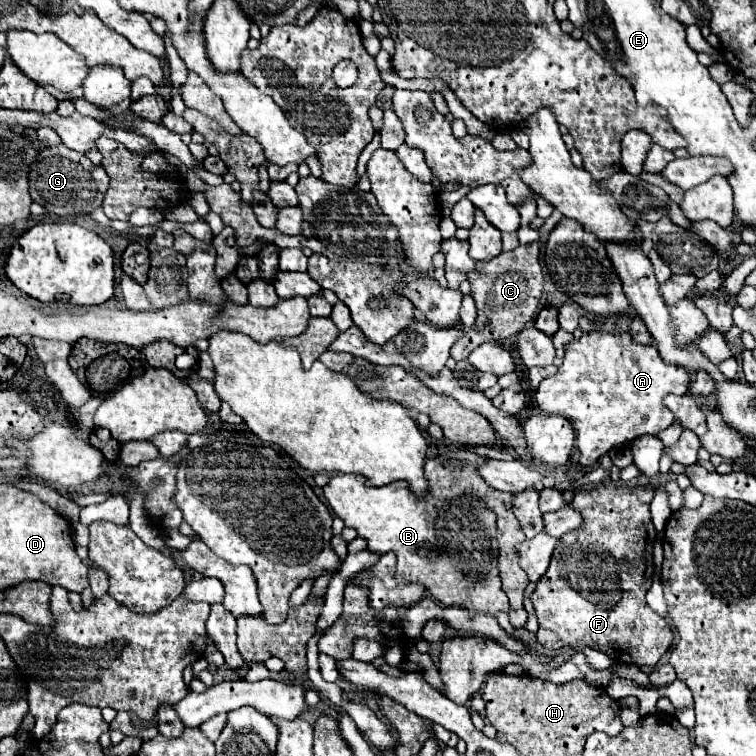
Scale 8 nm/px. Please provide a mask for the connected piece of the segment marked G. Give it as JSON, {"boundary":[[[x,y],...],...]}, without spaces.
{"boundary":[[[55,145],[41,149],[29,177],[31,197],[35,203],[43,205],[55,215],[85,215],[101,207],[101,201],[109,189],[109,177],[103,167],[93,165],[85,155],[67,149],[65,145]]]}

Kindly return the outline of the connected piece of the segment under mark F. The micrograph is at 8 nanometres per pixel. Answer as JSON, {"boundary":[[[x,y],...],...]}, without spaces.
{"boundary":[[[603,483],[597,485],[593,489],[587,491],[579,491],[573,497],[573,507],[579,509],[583,513],[583,527],[577,531],[571,531],[567,535],[561,537],[561,543],[555,547],[555,553],[551,557],[549,569],[545,571],[545,575],[537,581],[535,591],[531,593],[531,603],[535,607],[537,619],[539,619],[539,631],[537,631],[537,641],[547,647],[547,649],[577,649],[577,647],[591,647],[597,649],[605,655],[609,655],[615,663],[633,663],[637,667],[655,667],[657,661],[663,657],[663,653],[671,647],[673,641],[673,633],[667,625],[667,621],[663,617],[659,617],[655,611],[651,611],[651,607],[645,601],[645,593],[651,587],[651,579],[653,579],[653,545],[655,545],[655,527],[651,523],[651,515],[649,515],[649,501],[653,497],[653,487],[627,487],[627,485],[613,485],[613,483]]]}

